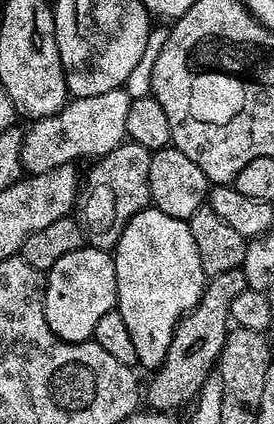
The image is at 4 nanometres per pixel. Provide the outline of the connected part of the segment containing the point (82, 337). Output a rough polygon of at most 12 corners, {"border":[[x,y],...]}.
{"border":[[87,244],[44,278],[46,324],[87,342],[116,306],[116,260]]}

